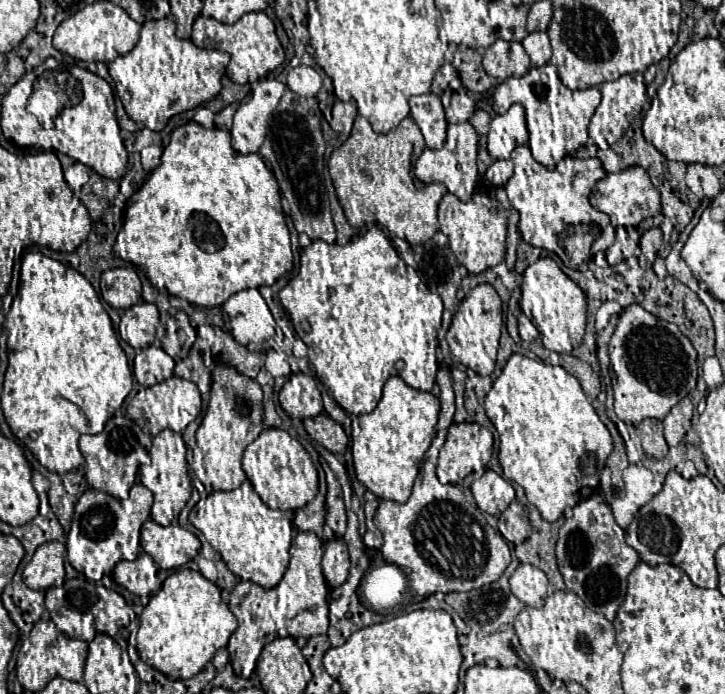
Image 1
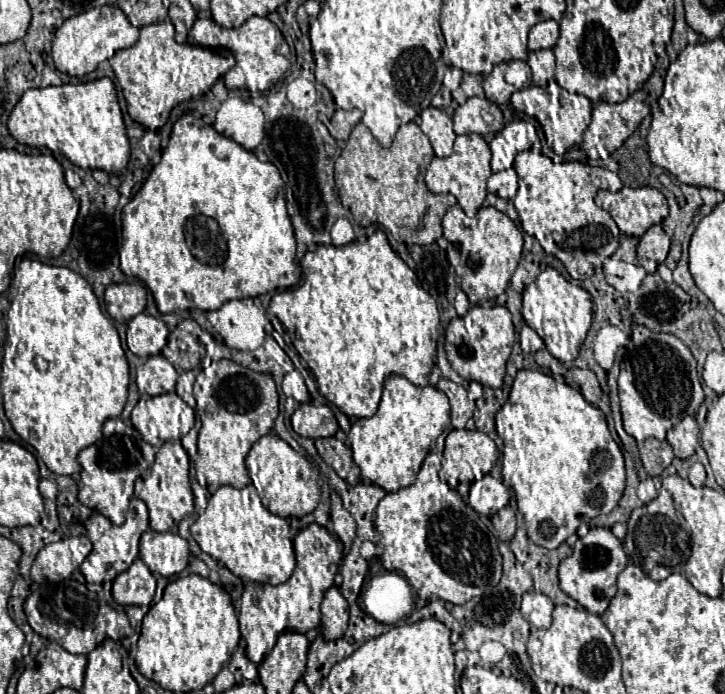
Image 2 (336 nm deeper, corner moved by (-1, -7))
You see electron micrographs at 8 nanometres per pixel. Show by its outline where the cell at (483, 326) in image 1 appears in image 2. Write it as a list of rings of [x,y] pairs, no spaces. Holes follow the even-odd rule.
[[[476,304],[470,306],[466,316],[454,318],[446,328],[446,354],[452,368],[464,380],[476,380],[482,386],[500,388],[506,372],[506,360],[512,352],[514,344],[514,324],[508,308],[504,306],[484,306]]]

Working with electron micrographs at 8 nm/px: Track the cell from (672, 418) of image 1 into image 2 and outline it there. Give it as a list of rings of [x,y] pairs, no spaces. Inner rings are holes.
[[[686,416],[684,420],[680,420],[676,426],[672,426],[668,430],[666,440],[670,442],[670,446],[674,448],[676,458],[690,458],[698,446],[698,424],[694,416]]]

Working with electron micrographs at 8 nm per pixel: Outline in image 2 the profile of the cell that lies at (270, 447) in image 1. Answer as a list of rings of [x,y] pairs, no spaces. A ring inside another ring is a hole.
[[[276,434],[262,436],[258,442],[252,444],[252,448],[246,456],[246,468],[252,478],[252,484],[258,490],[258,496],[262,498],[262,504],[276,516],[302,518],[302,516],[310,514],[320,502],[318,472],[312,468],[312,464],[304,456],[300,456],[296,450],[292,450]]]

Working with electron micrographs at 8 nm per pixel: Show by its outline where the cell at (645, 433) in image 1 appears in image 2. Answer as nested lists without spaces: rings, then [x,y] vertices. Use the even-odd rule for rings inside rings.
[[[646,438],[644,446],[640,448],[640,458],[642,458],[644,470],[650,476],[660,476],[662,470],[672,464],[674,452],[672,452],[672,446],[666,440]]]

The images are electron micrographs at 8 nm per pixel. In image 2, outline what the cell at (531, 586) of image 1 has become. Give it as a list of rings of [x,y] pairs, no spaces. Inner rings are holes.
[[[530,590],[522,596],[522,616],[534,628],[548,628],[552,622],[552,600],[536,590]]]

